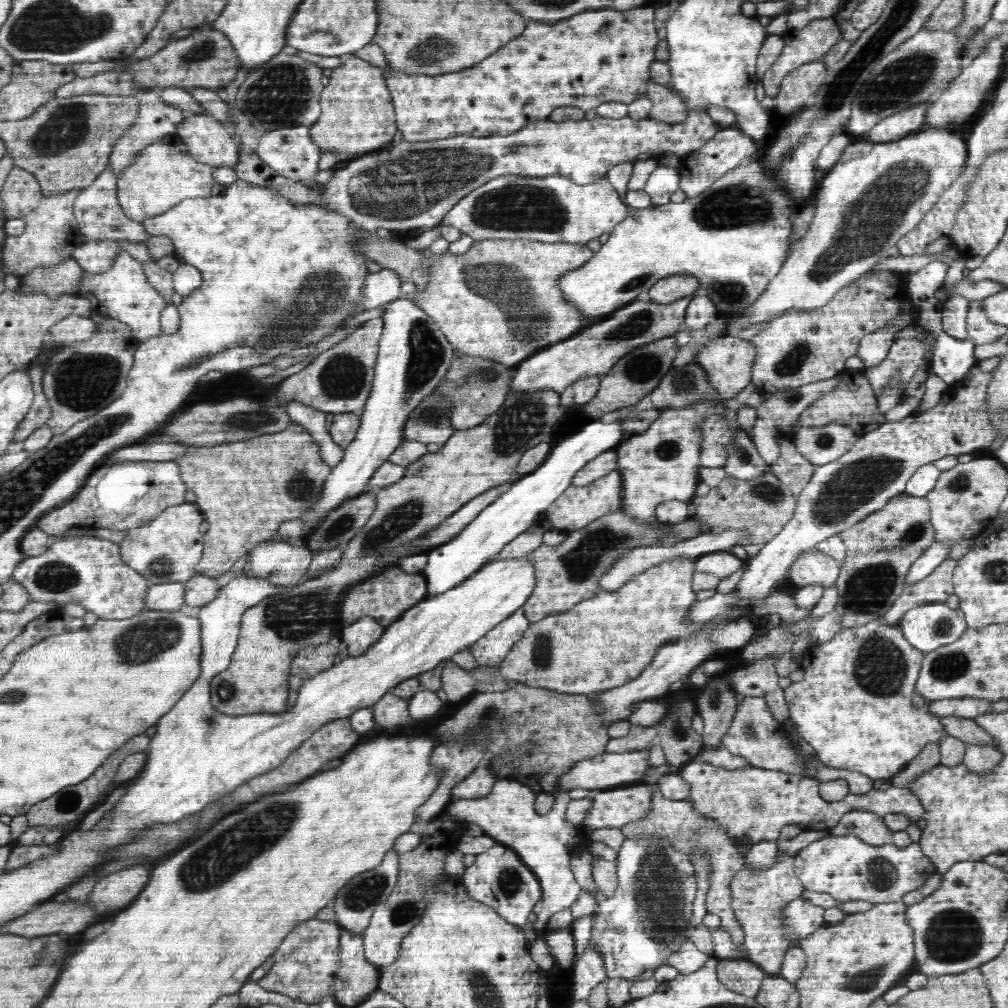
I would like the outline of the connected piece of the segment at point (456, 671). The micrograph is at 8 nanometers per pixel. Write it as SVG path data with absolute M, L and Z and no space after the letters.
M446 659L446 668L442 670L441 681L444 692L451 702L468 700L475 692L476 679L457 664Z

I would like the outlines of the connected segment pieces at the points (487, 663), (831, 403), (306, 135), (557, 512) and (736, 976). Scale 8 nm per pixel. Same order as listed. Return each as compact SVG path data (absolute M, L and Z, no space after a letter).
M518 609L500 624L496 624L486 636L471 644L469 648L472 649L472 655L478 661L478 666L498 669L530 623L523 609Z
M864 369L860 372L848 372L846 370L840 372L838 374L840 375L840 382L836 382L834 390L830 394L824 394L822 398L818 398L814 404L810 404L799 416L800 427L822 428L826 424L838 422L848 426L855 432L857 437L864 437L868 435L868 432L878 430L882 424L886 424L885 414L878 410L877 398L865 375L867 371Z
M298 125L264 132L257 154L276 173L301 182L314 180L321 150L312 142L309 126Z
M620 469L613 470L598 480L594 480L588 486L572 486L570 485L559 497L554 501L537 522L549 520L552 529L558 529L566 534L601 519L603 516L622 511L622 473Z
M720 959L716 966L716 972L724 986L747 997L755 997L761 990L762 981L768 976L762 967L748 959Z

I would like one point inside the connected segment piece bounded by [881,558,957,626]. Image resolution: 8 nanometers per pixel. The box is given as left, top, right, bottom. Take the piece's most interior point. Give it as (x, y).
(938, 586)

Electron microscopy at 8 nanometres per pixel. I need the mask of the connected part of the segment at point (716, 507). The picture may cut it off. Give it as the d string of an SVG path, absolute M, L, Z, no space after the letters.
M770 471L754 480L724 478L720 486L710 487L706 496L694 496L687 500L690 519L702 523L702 533L718 534L725 530L744 531L746 538L739 545L770 542L792 518L796 508L796 496Z

